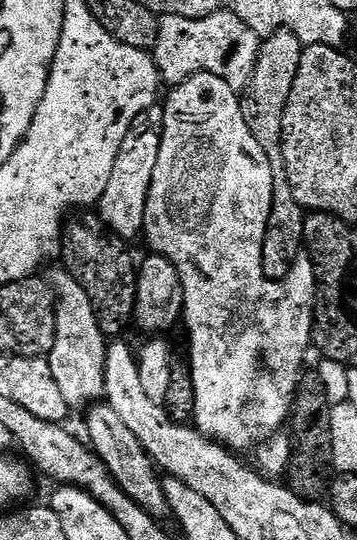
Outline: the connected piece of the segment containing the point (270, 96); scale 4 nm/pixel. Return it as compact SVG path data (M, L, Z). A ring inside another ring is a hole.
M286 30L269 35L261 43L256 68L241 99L244 120L252 136L256 136L256 140L262 145L267 162L271 164L282 161L282 117L288 104L288 92L292 92L292 80L296 78L296 68L300 64L303 49L302 41Z

